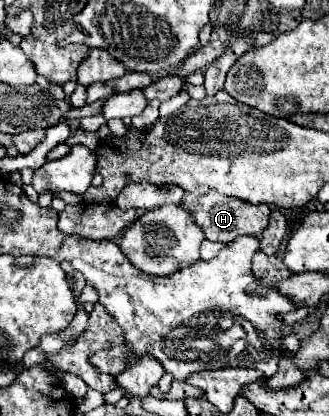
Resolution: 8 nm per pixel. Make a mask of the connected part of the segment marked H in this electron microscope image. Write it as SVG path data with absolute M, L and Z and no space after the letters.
M210 193L206 197L196 197L196 195L186 195L182 199L184 209L192 215L196 225L204 231L206 239L210 241L220 241L220 243L230 243L240 235L258 235L260 231L266 229L268 219L270 219L270 207L268 205L248 205L246 201L240 201L236 197L224 197L218 193Z

